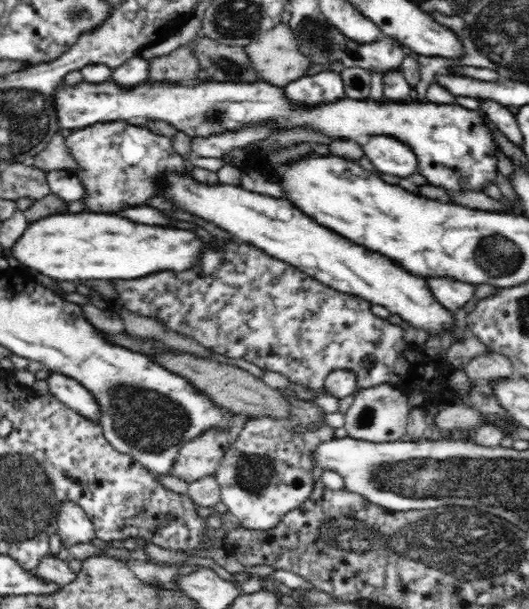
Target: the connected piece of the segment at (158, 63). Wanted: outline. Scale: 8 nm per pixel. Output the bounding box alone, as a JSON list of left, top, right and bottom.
[145,43,200,83]

